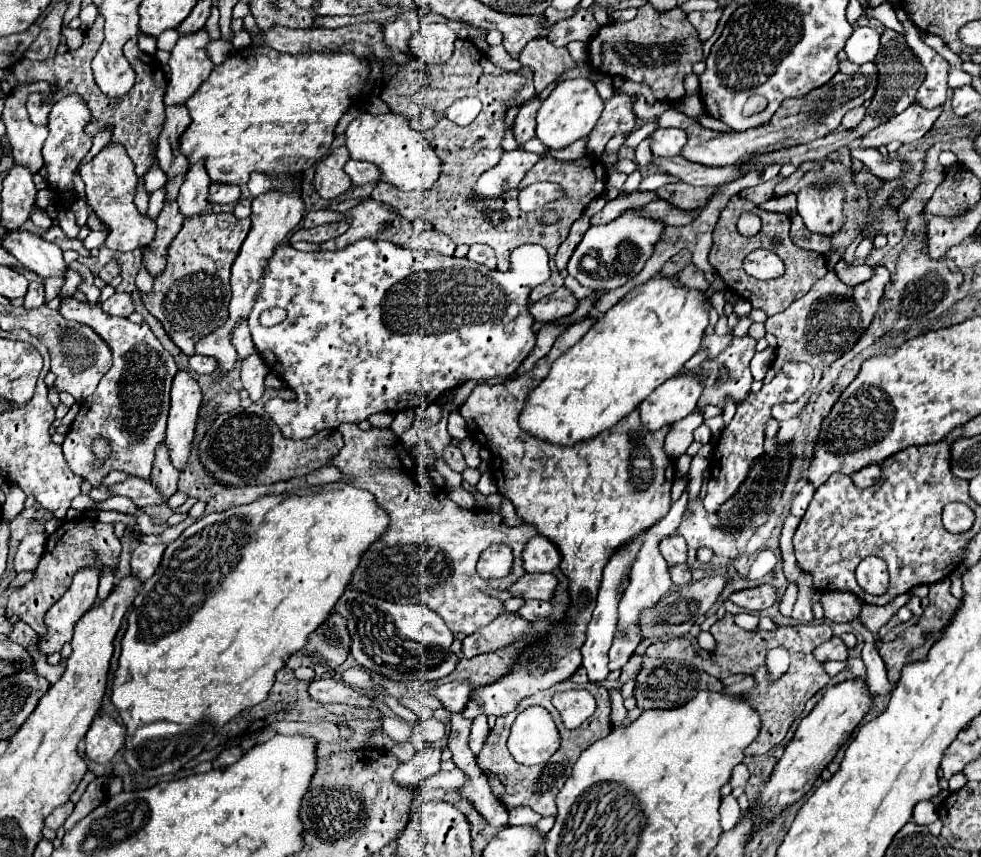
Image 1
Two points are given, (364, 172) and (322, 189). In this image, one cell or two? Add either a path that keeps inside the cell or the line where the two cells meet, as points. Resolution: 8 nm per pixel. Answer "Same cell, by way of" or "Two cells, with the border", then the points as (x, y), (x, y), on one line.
Two cells, with the border (350, 159), (346, 163), (344, 171), (347, 172), (348, 177), (350, 178), (350, 181), (352, 182), (353, 186)

